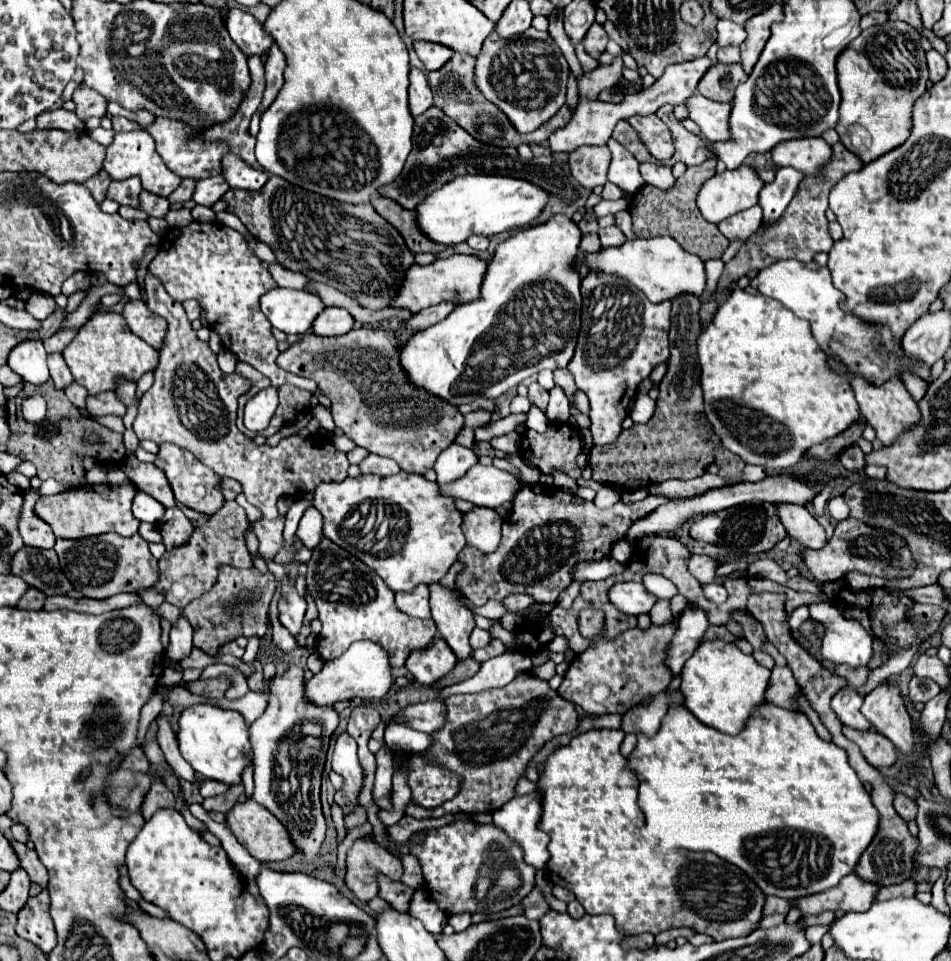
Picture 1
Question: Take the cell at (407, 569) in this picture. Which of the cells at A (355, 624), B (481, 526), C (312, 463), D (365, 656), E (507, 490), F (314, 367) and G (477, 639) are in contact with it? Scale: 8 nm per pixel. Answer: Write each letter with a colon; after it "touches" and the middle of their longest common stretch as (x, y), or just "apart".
A: touches (361, 561)
B: touches (462, 530)
C: touches (330, 481)
D: apart
E: touches (442, 494)
F: touches (411, 472)
G: apart

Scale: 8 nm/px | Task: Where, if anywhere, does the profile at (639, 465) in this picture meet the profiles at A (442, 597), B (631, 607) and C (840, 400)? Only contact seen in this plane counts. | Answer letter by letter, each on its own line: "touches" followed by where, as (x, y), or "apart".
A: apart
B: apart
C: touches (701, 388)

